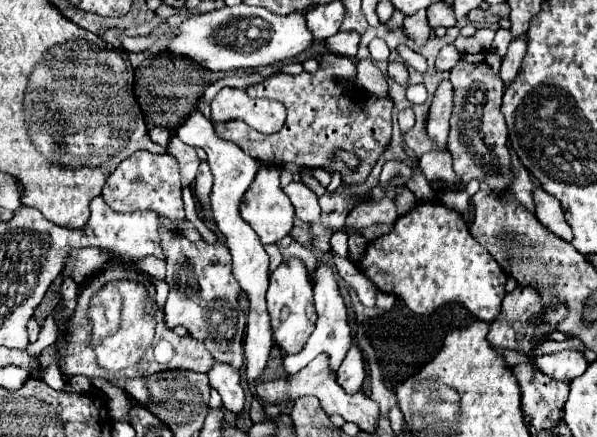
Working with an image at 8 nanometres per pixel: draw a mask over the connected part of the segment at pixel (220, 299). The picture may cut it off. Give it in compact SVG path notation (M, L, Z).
M162 229L162 249L166 251L166 271L170 275L170 293L164 309L164 323L168 329L182 325L188 333L202 341L218 363L240 369L244 363L242 337L246 315L238 305L240 285L232 277L232 257L228 247L220 241L216 245L190 243L182 235Z

